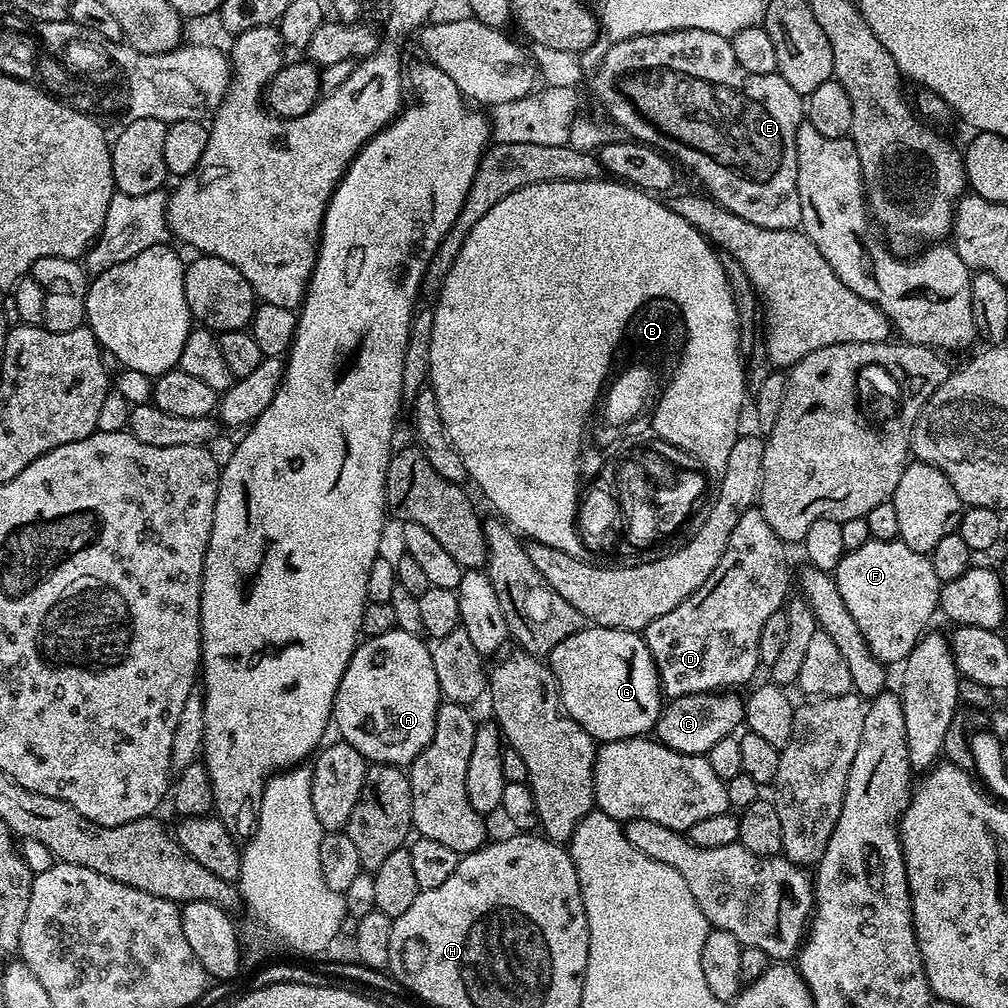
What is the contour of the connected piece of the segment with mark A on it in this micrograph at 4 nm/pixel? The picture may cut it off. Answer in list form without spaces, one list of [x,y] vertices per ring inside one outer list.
[[[398,627],[393,632],[367,637],[357,643],[346,666],[346,674],[342,674],[342,682],[338,682],[332,707],[334,728],[340,731],[339,739],[343,743],[354,746],[354,750],[358,750],[358,754],[371,763],[411,765],[412,759],[432,740],[442,695],[434,672],[432,649],[422,641],[420,636],[403,632]]]

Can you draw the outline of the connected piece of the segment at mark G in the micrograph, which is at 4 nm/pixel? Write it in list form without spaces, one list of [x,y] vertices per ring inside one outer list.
[[[586,626],[578,634],[566,638],[566,642],[558,642],[558,646],[554,646],[550,654],[550,667],[560,687],[564,711],[574,718],[574,722],[578,722],[578,726],[587,730],[593,740],[628,740],[631,736],[642,736],[655,729],[662,711],[660,675],[640,632]]]

